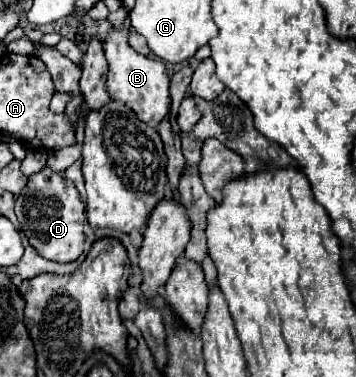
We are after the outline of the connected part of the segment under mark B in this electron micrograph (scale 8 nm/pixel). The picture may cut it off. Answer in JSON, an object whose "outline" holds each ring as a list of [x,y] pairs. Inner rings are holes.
{"outline":[[[130,18],[124,20],[122,28],[112,26],[108,30],[108,36],[104,40],[104,52],[110,64],[106,90],[112,98],[128,104],[138,114],[138,118],[142,118],[142,122],[156,128],[156,124],[166,116],[168,106],[170,106],[170,94],[168,94],[170,78],[168,78],[164,62],[140,56],[132,46],[128,46],[130,44],[128,36],[130,36]]]}

